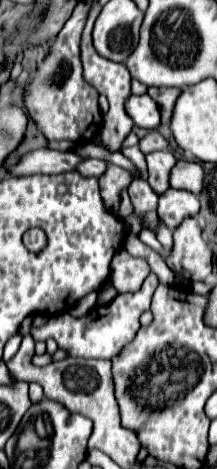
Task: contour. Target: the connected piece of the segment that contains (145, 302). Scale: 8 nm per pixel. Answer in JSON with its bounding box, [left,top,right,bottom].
[32,273,158,360]

